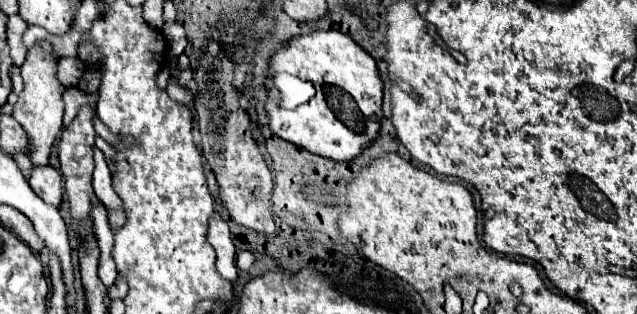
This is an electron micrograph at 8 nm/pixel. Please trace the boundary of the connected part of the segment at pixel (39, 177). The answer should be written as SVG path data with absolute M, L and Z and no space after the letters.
M43 166L43 168L33 168L31 180L29 180L33 192L37 196L41 196L41 200L45 200L51 206L61 206L63 202L63 178L61 174L51 168L51 166Z

